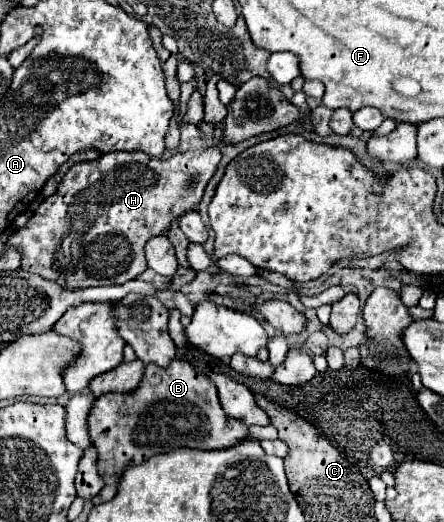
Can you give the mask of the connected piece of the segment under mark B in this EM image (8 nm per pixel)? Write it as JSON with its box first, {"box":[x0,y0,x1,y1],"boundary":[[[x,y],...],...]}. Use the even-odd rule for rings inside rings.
{"box":[88,358,248,504],"boundary":[[[174,358],[166,368],[156,366],[152,362],[146,364],[144,374],[142,374],[142,382],[132,392],[98,396],[92,406],[92,412],[88,416],[88,430],[90,430],[90,440],[98,450],[98,474],[104,480],[104,488],[100,490],[98,496],[92,498],[94,504],[102,504],[106,500],[112,500],[116,494],[120,474],[128,466],[140,464],[154,454],[174,450],[178,446],[198,448],[198,450],[228,448],[228,446],[234,446],[234,442],[238,444],[240,440],[248,438],[248,426],[242,424],[240,420],[228,418],[224,414],[214,382],[208,376],[198,374],[186,360],[178,360],[178,358]]]}

